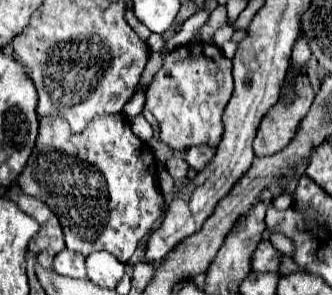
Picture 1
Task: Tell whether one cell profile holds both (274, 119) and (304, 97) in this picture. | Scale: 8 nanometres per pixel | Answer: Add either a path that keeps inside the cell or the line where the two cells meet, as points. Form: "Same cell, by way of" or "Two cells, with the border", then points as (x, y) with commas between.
Same cell, by way of (280, 116)

